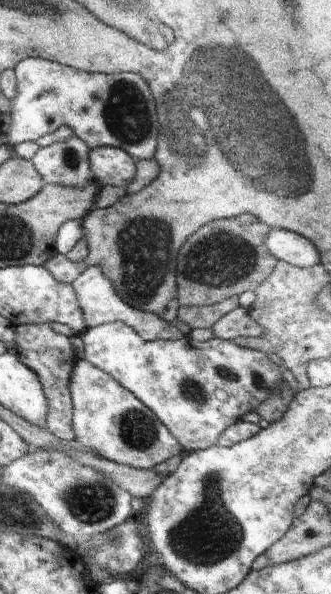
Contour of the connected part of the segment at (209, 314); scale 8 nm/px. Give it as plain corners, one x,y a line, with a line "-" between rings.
230,297
212,306
179,307
178,320
191,329
212,328
222,316
240,307
238,297

